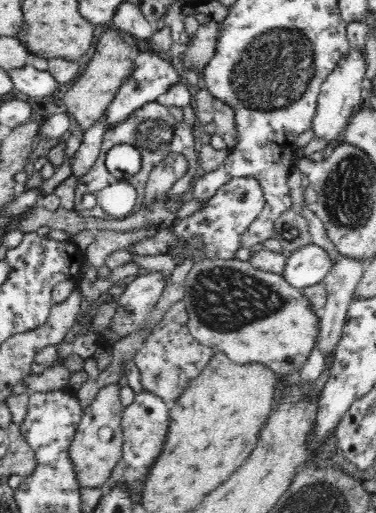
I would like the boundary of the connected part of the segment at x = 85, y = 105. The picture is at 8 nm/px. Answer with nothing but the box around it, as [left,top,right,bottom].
[35,28,133,198]

